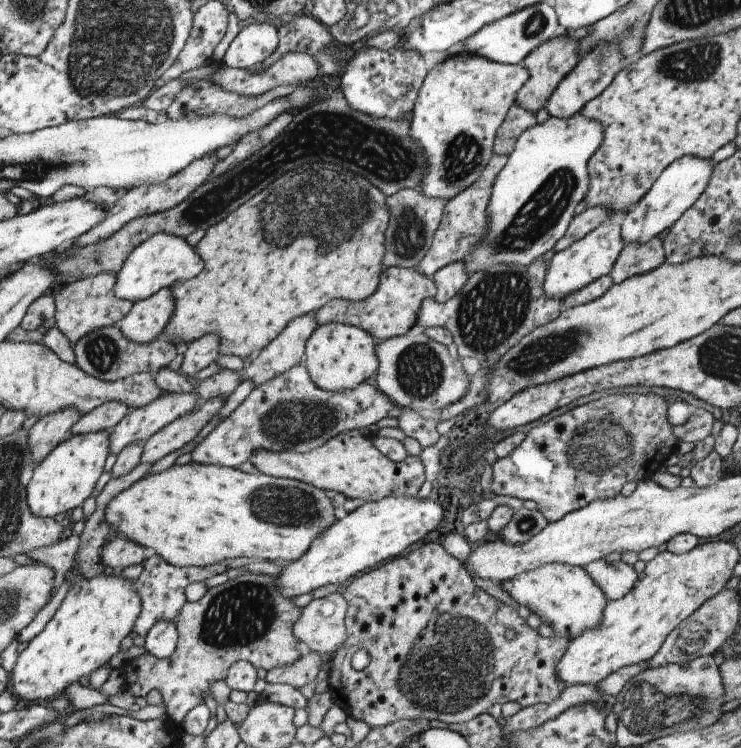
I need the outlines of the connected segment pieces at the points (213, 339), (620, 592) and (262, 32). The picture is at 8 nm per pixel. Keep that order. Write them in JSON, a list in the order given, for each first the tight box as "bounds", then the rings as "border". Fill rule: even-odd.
[{"bounds":[180,333,220,377],"border":[[[210,333],[188,344],[180,372],[186,377],[195,377],[203,368],[214,363],[220,354],[220,341],[218,335]]]},{"bounds":[585,558,639,601],"border":[[[604,558],[585,566],[586,572],[602,589],[609,601],[615,601],[626,596],[632,590],[639,575],[632,565],[620,561],[608,563]]]},{"bounds":[222,22,278,69],"border":[[[270,22],[243,23],[241,31],[231,42],[222,64],[233,69],[249,69],[262,61],[268,62],[278,48],[277,28]]]}]

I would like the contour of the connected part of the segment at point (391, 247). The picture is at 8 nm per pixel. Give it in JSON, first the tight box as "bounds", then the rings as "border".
{"bounds":[383,189,445,269],"border":[[[402,189],[388,198],[390,224],[386,230],[386,252],[383,256],[383,268],[402,267],[414,269],[424,258],[433,241],[433,234],[439,227],[445,200],[440,197],[426,196],[417,189]]]}

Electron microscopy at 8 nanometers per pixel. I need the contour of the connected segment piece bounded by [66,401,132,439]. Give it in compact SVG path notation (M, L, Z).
M118 401L101 404L76 422L66 439L72 435L93 433L101 430L110 432L130 411L132 410L127 404Z

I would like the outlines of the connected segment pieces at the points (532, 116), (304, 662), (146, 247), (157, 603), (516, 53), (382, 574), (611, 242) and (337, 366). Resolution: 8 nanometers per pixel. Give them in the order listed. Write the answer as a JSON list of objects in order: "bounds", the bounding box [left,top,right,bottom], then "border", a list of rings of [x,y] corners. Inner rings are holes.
[{"bounds":[493,103,536,155],"border":[[[512,103],[505,114],[504,122],[496,131],[493,142],[493,152],[509,155],[515,147],[516,141],[522,132],[536,124],[536,113]]]},{"bounds":[266,651,322,689],"border":[[[314,651],[301,656],[295,663],[271,668],[266,674],[267,683],[286,683],[292,687],[300,689],[304,684],[312,682],[322,666],[321,656]]]},{"bounds":[115,233,204,302],"border":[[[156,233],[127,256],[117,273],[115,294],[120,298],[138,302],[156,294],[161,288],[168,288],[178,281],[198,276],[204,265],[200,255],[185,238],[168,233]]]},{"bounds":[133,553,228,637],"border":[[[150,553],[144,562],[144,570],[134,580],[136,590],[141,598],[141,611],[136,619],[133,633],[145,637],[150,628],[159,620],[174,620],[187,601],[185,599],[185,588],[189,584],[203,582],[206,578],[222,574],[228,569],[228,560],[205,567],[179,567],[167,563],[160,555]]]},{"bounds":[448,3,561,65],"border":[[[536,3],[489,25],[484,25],[470,38],[448,48],[448,57],[450,55],[482,55],[499,63],[518,65],[522,64],[530,52],[555,37],[560,31],[561,27],[552,3]]]},{"bounds":[327,538,569,729],"border":[[[440,538],[437,540],[428,540],[427,543],[421,543],[416,550],[411,549],[405,555],[395,556],[393,559],[364,571],[362,576],[352,578],[347,581],[341,588],[340,592],[347,602],[347,613],[345,616],[345,633],[344,642],[335,650],[331,661],[332,666],[329,670],[327,678],[329,693],[331,694],[333,704],[344,709],[347,716],[354,720],[362,720],[366,722],[371,729],[383,727],[387,724],[399,721],[400,719],[426,719],[429,721],[437,720],[446,723],[465,723],[472,720],[476,715],[486,713],[494,704],[504,704],[514,701],[517,706],[526,707],[538,704],[538,702],[554,702],[562,690],[568,687],[559,679],[557,675],[556,665],[564,656],[565,650],[569,645],[569,640],[554,635],[553,637],[542,637],[538,630],[534,630],[527,625],[527,622],[519,615],[516,608],[506,606],[497,598],[490,596],[483,591],[474,582],[471,574],[463,567],[463,564],[450,556],[449,552],[443,547]],[[508,628],[516,631],[513,640],[506,640],[504,634]],[[357,650],[366,650],[370,655],[370,663],[363,670],[357,671],[352,667],[352,656]]]},{"bounds":[543,219,627,299],"border":[[[618,219],[602,223],[568,248],[558,251],[550,260],[543,286],[545,295],[550,298],[564,299],[567,294],[584,288],[601,276],[608,275],[626,244],[627,242],[622,238]]]},{"bounds":[304,323,379,391],"border":[[[324,323],[318,325],[305,344],[304,365],[312,382],[327,391],[345,391],[356,388],[361,382],[373,381],[379,367],[373,336],[359,326],[344,323]]]}]

